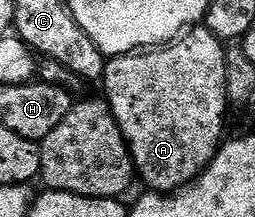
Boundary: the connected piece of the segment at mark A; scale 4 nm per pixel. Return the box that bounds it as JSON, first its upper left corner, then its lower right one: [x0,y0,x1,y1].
[101,24,229,192]

